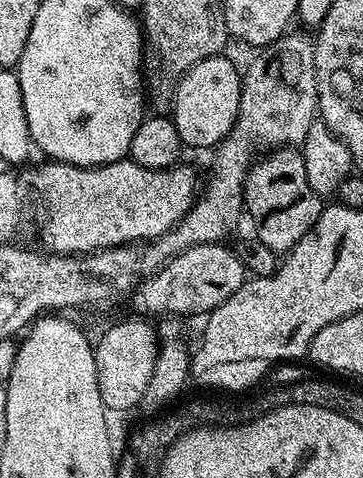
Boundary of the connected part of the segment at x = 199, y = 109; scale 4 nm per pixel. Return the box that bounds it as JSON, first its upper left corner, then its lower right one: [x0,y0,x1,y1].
[172,52,241,151]

